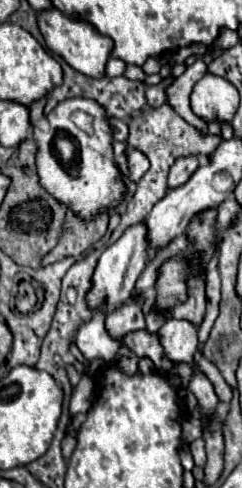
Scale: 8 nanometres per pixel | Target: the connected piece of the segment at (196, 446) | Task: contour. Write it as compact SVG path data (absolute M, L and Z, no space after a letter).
M203 438L191 442L189 448L191 448L191 456L193 456L195 464L197 464L197 466L203 466L203 464L205 464L205 442L203 442Z

